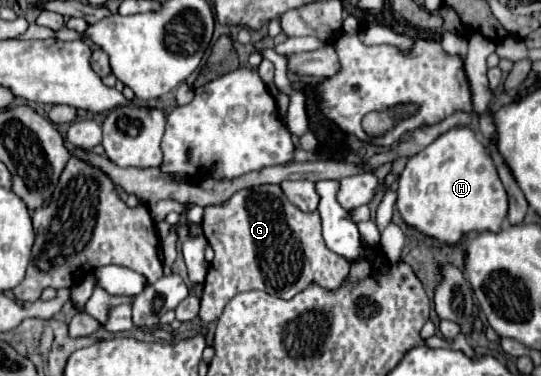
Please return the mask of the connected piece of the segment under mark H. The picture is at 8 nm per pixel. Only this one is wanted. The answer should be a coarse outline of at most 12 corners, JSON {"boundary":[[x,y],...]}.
{"boundary":[[455,127],[397,181],[407,227],[457,245],[503,229],[485,145]]}

